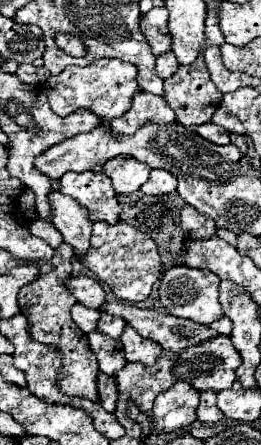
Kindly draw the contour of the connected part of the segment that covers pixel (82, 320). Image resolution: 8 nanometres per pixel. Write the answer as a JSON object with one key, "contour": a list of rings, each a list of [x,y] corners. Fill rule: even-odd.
{"contour":[[[75,303],[71,309],[71,317],[83,333],[89,333],[89,331],[97,329],[97,319],[101,317],[101,311],[99,309],[87,309],[87,307],[81,307],[79,303]]]}

